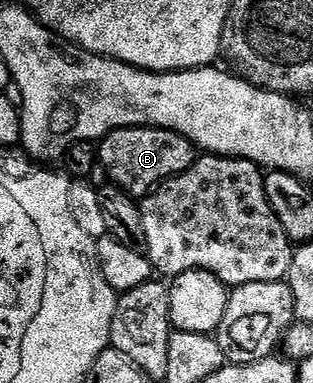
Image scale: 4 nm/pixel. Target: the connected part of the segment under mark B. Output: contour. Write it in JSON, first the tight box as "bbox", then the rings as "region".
{"bbox":[97,128,197,198],"region":[[[118,128],[98,141],[97,147],[99,164],[107,171],[110,183],[136,198],[151,195],[166,180],[189,170],[197,159],[197,149],[191,141],[164,128]]]}

